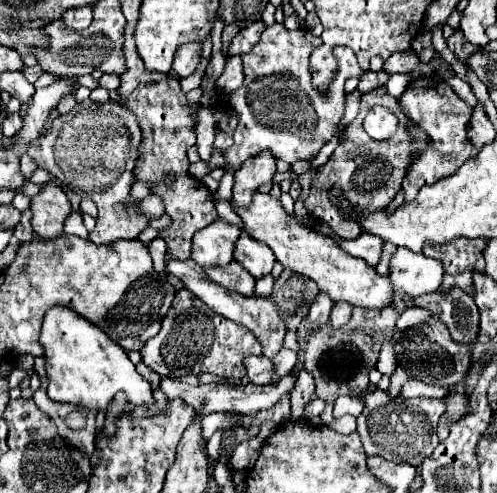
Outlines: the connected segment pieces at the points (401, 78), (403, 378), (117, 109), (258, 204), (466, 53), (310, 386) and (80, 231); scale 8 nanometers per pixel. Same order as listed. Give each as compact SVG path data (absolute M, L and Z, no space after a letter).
M394 73L394 75L388 79L386 89L388 89L388 93L390 93L390 95L394 95L394 97L400 101L400 97L402 97L402 93L406 91L406 87L408 87L408 83L410 83L410 81L412 81L412 77L410 77L410 75Z
M396 365L396 369L394 369L394 373L390 375L390 387L388 387L388 395L390 397L400 397L400 391L402 391L402 385L408 381L408 379L412 379L412 375L406 371L406 369L402 369L400 365Z
M86 99L70 113L58 115L48 131L29 146L27 154L38 163L38 167L54 173L70 191L78 191L96 201L98 217L88 239L102 245L120 239L136 239L150 225L150 217L138 211L140 201L130 199L130 189L136 181L134 165L140 157L140 141L142 131L138 119L122 103L94 103L92 99Z
M256 191L248 207L236 207L232 203L232 209L242 219L244 231L252 239L268 245L274 251L276 261L282 263L284 269L290 269L292 273L312 279L320 291L330 295L332 301L348 301L356 307L368 307L368 309L380 309L390 305L392 283L388 281L388 277L378 275L374 267L364 263L364 259L344 253L340 247L336 247L332 239L298 223L284 211L280 199Z
M458 29L458 31L454 31L454 35L452 35L452 37L448 37L448 47L458 55L458 59L460 59L460 61L466 61L466 59L470 57L470 53L472 53L472 51L476 51L476 45L468 43L468 41L464 39L464 35L462 35L462 31L460 31L460 29Z
M300 371L298 381L292 389L292 419L304 417L304 407L314 395L314 377L308 371Z
M72 211L68 221L64 223L64 233L70 233L70 235L76 235L76 237L86 237L88 231L82 223L82 215L78 211Z

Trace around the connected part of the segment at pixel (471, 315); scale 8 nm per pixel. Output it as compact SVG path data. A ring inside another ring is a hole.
M428 293L424 297L414 299L414 307L422 305L432 311L440 321L448 327L452 337L460 343L474 343L478 337L478 307L472 297L466 293L448 293L448 297L440 297L440 293Z

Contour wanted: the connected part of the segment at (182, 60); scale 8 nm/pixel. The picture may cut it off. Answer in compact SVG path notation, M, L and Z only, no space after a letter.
M182 45L178 51L176 51L176 59L174 59L174 65L172 69L176 71L176 75L180 79L192 75L198 67L198 61L200 59L200 45Z

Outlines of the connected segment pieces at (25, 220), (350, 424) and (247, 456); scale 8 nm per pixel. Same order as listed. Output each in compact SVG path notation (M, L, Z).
M24 211L20 217L20 223L14 227L14 235L18 241L28 241L28 237L32 237L32 225L30 225L30 211Z
M344 415L342 419L334 419L334 421L330 423L330 427L332 427L334 431L338 431L338 433L352 433L352 431L356 429L356 417Z
M250 437L242 443L236 445L236 449L232 451L232 459L230 459L230 467L234 471L248 471L252 469L252 465L256 463L256 457L260 455L260 449L264 447L266 439L258 439L258 437Z

